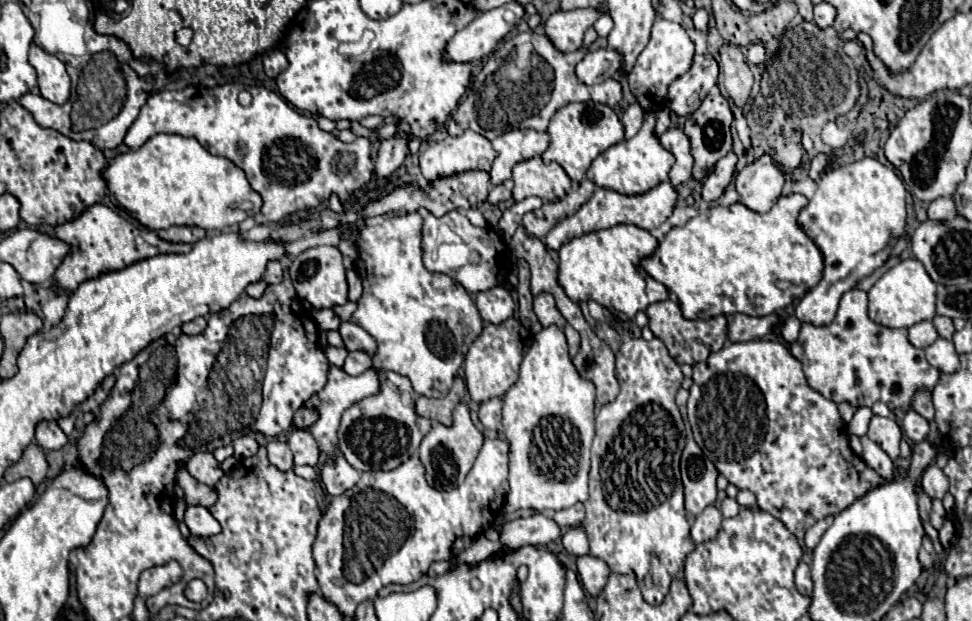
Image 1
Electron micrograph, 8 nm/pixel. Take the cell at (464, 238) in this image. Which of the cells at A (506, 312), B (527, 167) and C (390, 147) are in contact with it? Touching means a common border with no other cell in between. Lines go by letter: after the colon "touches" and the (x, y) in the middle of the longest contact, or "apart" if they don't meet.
A: touches (484, 291)
B: apart
C: apart

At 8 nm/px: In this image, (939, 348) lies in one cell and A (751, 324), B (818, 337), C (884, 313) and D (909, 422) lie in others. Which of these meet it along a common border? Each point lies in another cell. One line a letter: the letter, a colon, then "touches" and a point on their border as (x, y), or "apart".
A: apart
B: touches (930, 363)
C: apart
D: apart

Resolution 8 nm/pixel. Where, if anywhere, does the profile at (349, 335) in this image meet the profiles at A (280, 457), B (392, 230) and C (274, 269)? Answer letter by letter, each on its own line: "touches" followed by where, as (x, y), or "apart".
A: apart
B: touches (367, 333)
C: apart

